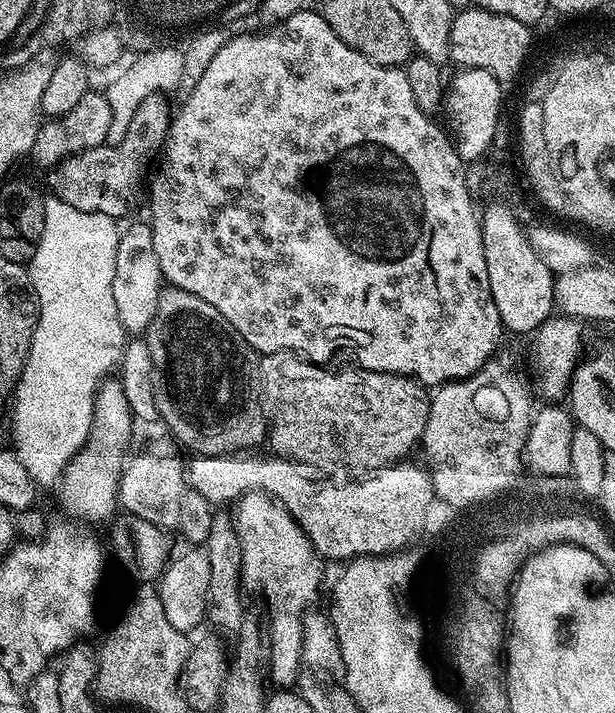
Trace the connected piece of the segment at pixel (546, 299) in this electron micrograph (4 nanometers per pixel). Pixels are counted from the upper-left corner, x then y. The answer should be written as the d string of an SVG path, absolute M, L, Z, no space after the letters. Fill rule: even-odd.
M492 204L488 209L483 209L480 221L482 230L482 242L486 254L486 274L490 278L490 294L494 294L494 306L498 306L500 323L505 329L512 332L535 333L536 329L543 326L554 312L554 301L556 298L556 285L554 274L542 262L542 258L534 250L534 246L528 241L525 225L516 221L516 216L504 204Z

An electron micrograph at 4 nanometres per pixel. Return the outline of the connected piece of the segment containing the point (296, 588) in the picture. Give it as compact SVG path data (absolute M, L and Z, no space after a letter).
M246 493L235 508L236 537L242 550L240 578L245 589L261 592L268 603L266 635L270 645L270 680L288 690L300 679L304 618L315 605L312 603L324 580L326 564L314 550L310 538L296 525L296 519L264 493Z

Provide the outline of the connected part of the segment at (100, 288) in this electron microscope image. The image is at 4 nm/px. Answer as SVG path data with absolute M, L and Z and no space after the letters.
M57 198L45 199L44 205L46 226L42 230L42 242L38 242L38 250L34 250L26 265L40 317L36 320L30 352L11 401L11 447L26 474L30 474L40 490L55 489L73 456L88 443L88 437L92 435L97 389L111 373L108 371L119 365L125 346L123 339L116 340L123 337L125 331L118 318L118 306L114 303L114 258L118 258L121 225L114 217L87 213Z

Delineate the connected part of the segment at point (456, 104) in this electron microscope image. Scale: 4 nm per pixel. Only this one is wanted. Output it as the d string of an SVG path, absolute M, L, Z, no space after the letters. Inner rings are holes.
M466 68L457 73L453 80L451 77L447 81L442 112L443 115L448 115L446 128L452 143L456 145L456 152L461 160L471 162L477 160L486 146L490 146L495 140L502 117L500 103L505 103L506 93L498 78L490 74L490 70Z

